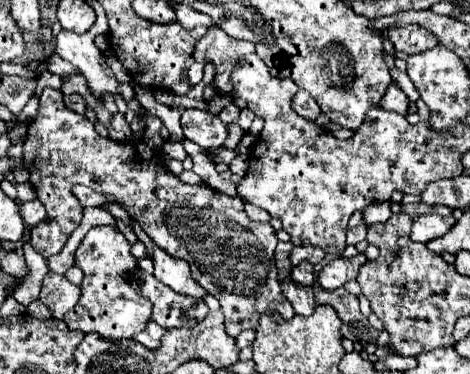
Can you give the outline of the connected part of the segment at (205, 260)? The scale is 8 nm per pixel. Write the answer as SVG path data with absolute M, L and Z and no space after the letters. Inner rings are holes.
M46 88L40 96L40 112L38 116L28 124L28 138L24 142L24 166L30 172L30 184L36 188L38 200L44 204L48 216L44 222L32 226L32 246L42 256L58 254L74 228L80 224L82 218L82 206L72 194L72 184L84 184L90 186L96 192L102 194L114 194L116 200L128 210L132 218L136 218L144 232L152 238L156 246L166 250L170 256L182 258L190 264L194 280L212 296L220 300L222 312L226 316L226 332L230 336L238 336L246 328L256 328L260 314L274 314L282 312L282 318L290 320L294 316L294 310L290 308L290 302L282 298L280 282L276 276L276 262L274 262L274 248L278 244L276 230L270 226L270 222L252 222L244 212L244 202L238 196L224 196L222 192L210 188L210 186L188 186L178 180L178 176L170 174L164 168L146 168L138 166L134 160L134 146L132 142L114 142L108 140L96 132L94 124L86 120L84 116L72 112L62 102L62 92ZM120 154L126 158L120 160Z

